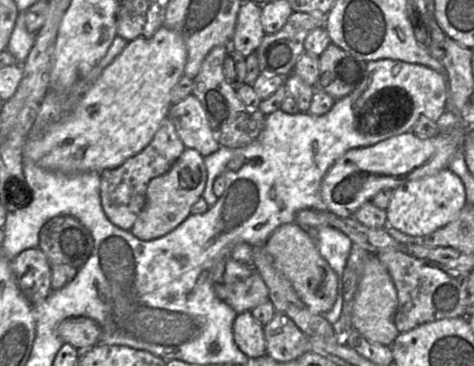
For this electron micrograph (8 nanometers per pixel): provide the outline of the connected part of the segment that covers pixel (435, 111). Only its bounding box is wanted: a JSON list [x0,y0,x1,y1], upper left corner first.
[202,59,448,211]

